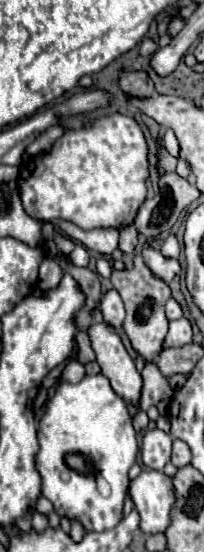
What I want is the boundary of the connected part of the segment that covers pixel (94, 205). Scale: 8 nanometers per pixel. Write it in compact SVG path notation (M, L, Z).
M121 114L105 116L95 120L89 128L69 130L61 136L53 148L43 156L43 162L21 164L19 174L19 194L25 212L37 220L67 220L77 224L83 230L93 228L125 228L133 224L133 218L147 196L145 180L149 178L147 170L147 142L139 124Z

